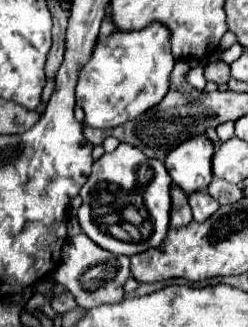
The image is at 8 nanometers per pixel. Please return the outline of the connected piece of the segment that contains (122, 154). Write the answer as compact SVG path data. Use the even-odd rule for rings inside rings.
M119 143L119 147L111 153L105 153L101 159L97 159L93 163L93 171L91 171L91 177L87 179L87 183L81 187L79 195L83 199L81 207L79 207L79 225L81 225L81 231L91 239L95 241L99 247L111 251L111 253L117 253L117 255L135 255L135 253L143 253L151 247L157 247L163 239L165 239L165 233L167 233L167 227L169 227L169 209L171 209L171 197L169 197L169 185L171 185L171 177L165 169L165 165L157 159L151 159L147 157L143 151L135 149L133 145L127 145L127 143ZM117 189L127 193L127 195L139 195L143 199L143 207L147 209L149 213L149 219L153 223L153 233L147 241L139 241L139 243L133 243L133 241L121 241L117 237L113 237L105 223L101 221L101 217L97 215L97 199L113 199L117 197Z

